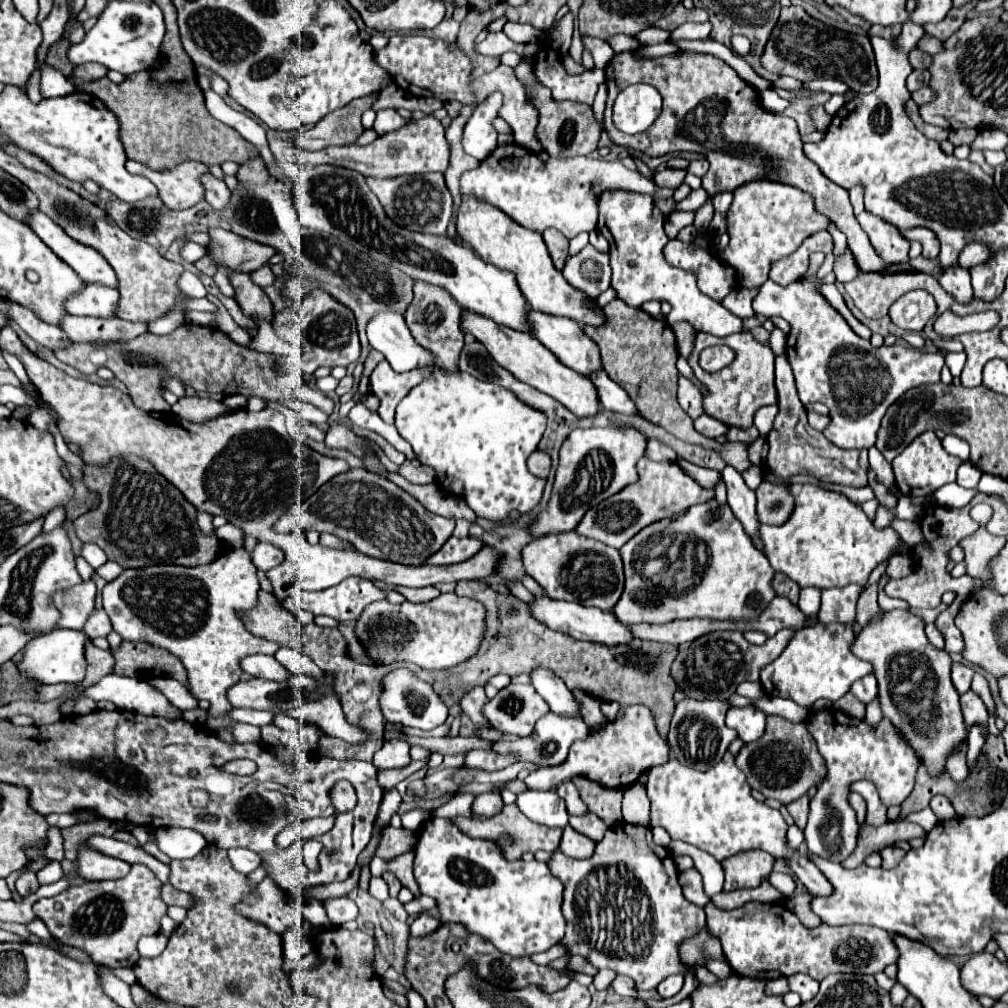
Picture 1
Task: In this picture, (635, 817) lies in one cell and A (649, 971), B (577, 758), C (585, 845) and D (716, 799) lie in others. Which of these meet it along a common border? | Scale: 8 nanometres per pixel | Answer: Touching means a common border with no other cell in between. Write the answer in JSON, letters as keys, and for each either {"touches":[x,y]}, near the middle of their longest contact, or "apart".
{"A":{"touches":[635,824]},"B":{"touches":[630,785]},"C":"apart","D":{"touches":[649,803]}}

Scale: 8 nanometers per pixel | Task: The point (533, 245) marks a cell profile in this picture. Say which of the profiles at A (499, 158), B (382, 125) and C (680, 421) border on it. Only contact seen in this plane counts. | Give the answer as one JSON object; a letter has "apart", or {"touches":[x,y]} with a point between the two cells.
{"A":{"touches":[503,211]},"B":"apart","C":{"touches":[594,325]}}

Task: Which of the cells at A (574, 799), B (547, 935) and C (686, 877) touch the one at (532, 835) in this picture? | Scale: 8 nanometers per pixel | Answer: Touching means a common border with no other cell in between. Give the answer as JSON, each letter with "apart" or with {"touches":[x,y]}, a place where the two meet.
{"A":"apart","B":{"touches":[483,839]},"C":"apart"}

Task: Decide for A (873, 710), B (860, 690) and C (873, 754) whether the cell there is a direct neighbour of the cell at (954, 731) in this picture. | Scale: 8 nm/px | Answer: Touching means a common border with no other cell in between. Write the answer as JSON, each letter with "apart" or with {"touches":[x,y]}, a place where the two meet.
{"A":{"touches":[880,705]},"B":{"touches":[877,683]},"C":{"touches":[902,737]}}

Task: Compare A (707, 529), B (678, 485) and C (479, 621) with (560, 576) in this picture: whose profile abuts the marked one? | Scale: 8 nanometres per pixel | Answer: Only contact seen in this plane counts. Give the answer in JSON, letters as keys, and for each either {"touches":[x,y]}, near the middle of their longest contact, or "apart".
{"A":{"touches":[624,578]},"B":{"touches":[595,539]},"C":"apart"}

